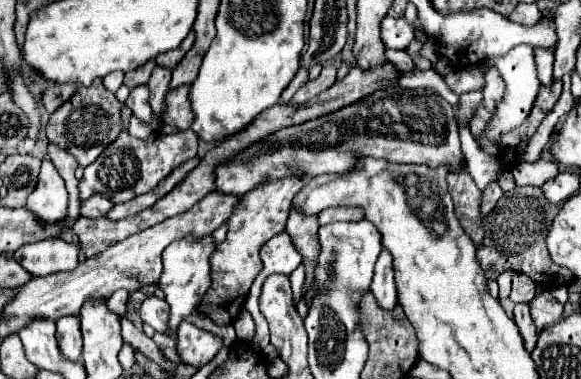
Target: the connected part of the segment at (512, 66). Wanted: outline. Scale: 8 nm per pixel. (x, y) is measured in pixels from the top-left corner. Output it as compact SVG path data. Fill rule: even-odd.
M516 45L514 49L510 49L506 55L502 57L490 57L484 61L488 67L496 67L506 83L506 93L504 97L498 101L496 109L494 109L494 115L492 119L488 121L488 127L482 131L482 139L488 139L492 141L494 145L500 143L502 135L520 127L524 123L524 119L528 117L536 97L538 97L538 91L540 91L540 79L536 75L536 61L534 61L534 47L530 45Z

